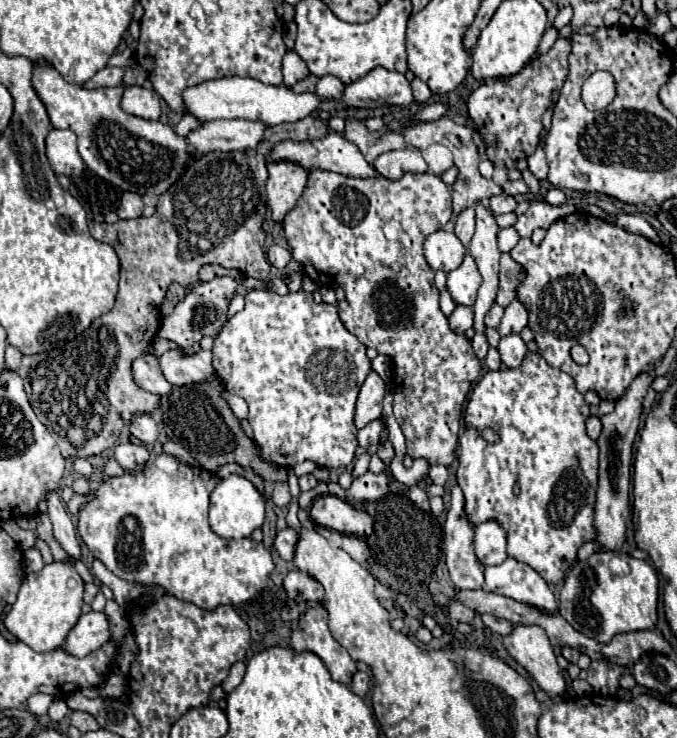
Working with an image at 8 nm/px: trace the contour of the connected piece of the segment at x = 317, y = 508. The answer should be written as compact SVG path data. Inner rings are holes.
M320 496L310 508L310 516L316 524L332 528L340 534L368 536L372 532L372 518L338 496Z

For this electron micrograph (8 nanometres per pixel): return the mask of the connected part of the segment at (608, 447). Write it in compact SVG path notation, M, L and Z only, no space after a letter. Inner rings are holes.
M644 372L638 374L632 384L628 386L626 394L616 402L614 412L602 416L602 434L596 440L600 448L600 468L598 468L598 490L596 490L596 506L594 506L594 530L596 530L596 542L598 550L620 550L626 542L626 522L630 518L630 464L632 464L632 446L634 438L638 434L640 416L642 416L642 402L646 396L646 390L652 386L656 378L656 372Z

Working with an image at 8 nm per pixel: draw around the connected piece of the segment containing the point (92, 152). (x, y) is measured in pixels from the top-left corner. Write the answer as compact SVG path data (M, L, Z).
M36 64L32 84L48 110L52 126L72 130L78 136L78 152L92 172L122 192L134 192L142 198L158 198L182 178L196 158L202 158L204 154L192 150L186 138L178 136L168 124L144 120L120 110L120 94L124 94L126 86L140 86L138 82L146 82L146 78L148 74L138 64L132 64L126 68L126 80L122 86L84 90L76 84L68 84L52 66Z

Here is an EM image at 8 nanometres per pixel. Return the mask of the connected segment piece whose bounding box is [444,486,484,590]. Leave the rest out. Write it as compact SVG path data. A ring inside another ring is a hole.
M452 488L452 508L448 510L444 524L444 556L452 582L456 588L482 588L484 568L476 560L472 548L472 526L462 510L462 490Z

